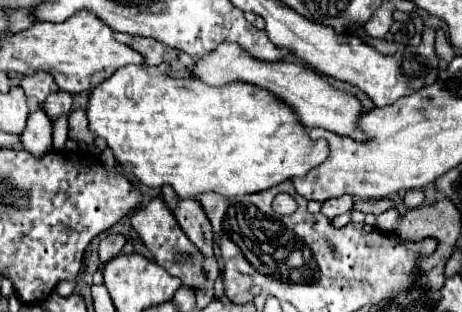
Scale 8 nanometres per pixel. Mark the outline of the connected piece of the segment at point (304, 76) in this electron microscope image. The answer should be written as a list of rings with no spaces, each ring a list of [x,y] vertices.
[[[223,43],[211,55],[197,59],[193,71],[207,85],[227,85],[233,81],[241,81],[267,89],[269,93],[279,97],[287,107],[291,107],[293,113],[299,117],[299,123],[305,123],[305,127],[323,127],[327,131],[347,135],[357,141],[361,141],[363,137],[363,133],[357,131],[357,119],[363,111],[359,99],[347,91],[331,87],[315,71],[305,69],[303,65],[289,63],[289,61],[275,61],[275,63],[257,61],[249,57],[239,45]]]

